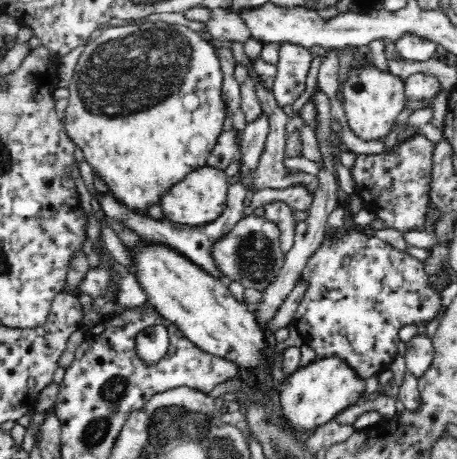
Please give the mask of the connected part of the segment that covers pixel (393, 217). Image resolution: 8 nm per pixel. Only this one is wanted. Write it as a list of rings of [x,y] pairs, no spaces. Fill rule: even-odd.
[[[422,133],[397,143],[394,150],[378,155],[360,155],[356,160],[356,166],[352,168],[352,176],[355,182],[355,194],[360,196],[364,207],[368,212],[375,214],[376,218],[384,221],[386,228],[394,228],[404,234],[408,230],[423,230],[423,222],[428,214],[428,193],[432,178],[434,145]]]

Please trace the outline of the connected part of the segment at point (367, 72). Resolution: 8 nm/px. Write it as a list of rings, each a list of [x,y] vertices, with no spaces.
[[[375,66],[365,67],[364,70],[352,68],[343,84],[342,107],[345,112],[347,127],[364,142],[382,142],[390,130],[394,128],[400,112],[404,110],[406,101],[405,82],[389,71],[382,71]]]

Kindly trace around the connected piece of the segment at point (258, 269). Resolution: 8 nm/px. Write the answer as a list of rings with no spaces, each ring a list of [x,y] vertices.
[[[248,212],[222,240],[212,246],[212,255],[220,265],[220,271],[232,281],[239,282],[246,289],[264,292],[277,282],[280,270],[286,264],[287,252],[280,247],[280,236],[280,229],[275,222]]]

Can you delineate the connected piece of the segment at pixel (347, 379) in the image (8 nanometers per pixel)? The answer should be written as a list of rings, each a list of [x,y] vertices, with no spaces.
[[[328,355],[310,361],[306,366],[287,375],[279,388],[279,402],[288,425],[294,429],[312,430],[332,420],[363,398],[366,382],[348,361],[338,355]]]

